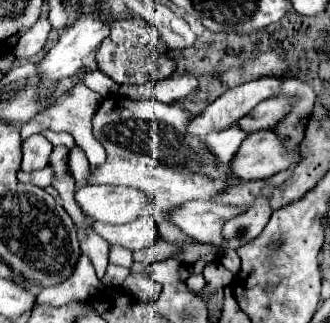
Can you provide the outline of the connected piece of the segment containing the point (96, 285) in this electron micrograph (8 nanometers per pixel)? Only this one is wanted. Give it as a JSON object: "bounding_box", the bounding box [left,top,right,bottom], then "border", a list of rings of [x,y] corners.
{"bounding_box":[37,254,103,306],"border":[[[81,254],[75,266],[75,272],[63,284],[43,288],[37,294],[37,304],[61,306],[73,300],[87,300],[87,298],[93,298],[101,288],[103,288],[103,282],[95,276],[95,270],[89,258]]]}

